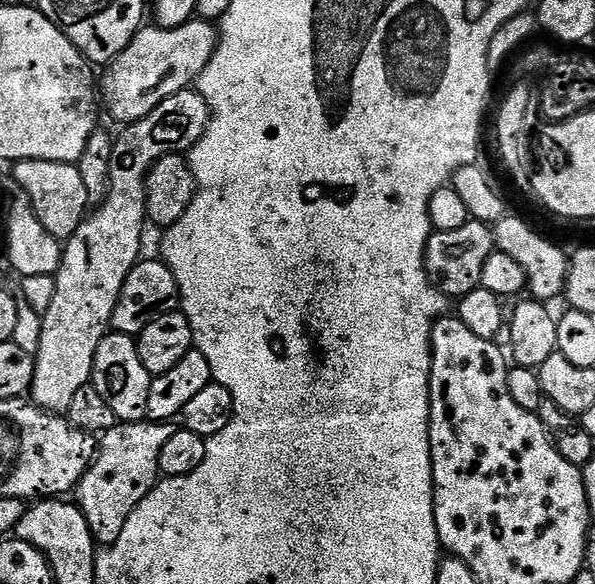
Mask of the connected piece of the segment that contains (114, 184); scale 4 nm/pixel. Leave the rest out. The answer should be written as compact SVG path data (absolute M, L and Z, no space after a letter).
M186 88L158 103L148 115L132 125L124 125L119 130L120 137L118 133L113 140L106 199L89 212L76 234L68 238L63 246L60 269L54 274L56 290L54 299L50 303L50 311L46 311L39 318L40 346L34 349L36 366L32 376L30 397L41 409L57 415L67 414L78 387L91 382L94 355L98 351L98 343L102 343L105 333L109 332L112 312L118 303L122 283L126 283L126 275L130 275L130 271L142 257L140 240L144 237L144 225L146 226L148 215L144 180L147 179L149 171L158 159L171 153L187 154L188 150L198 143L198 139L202 139L210 117L208 104L202 99L200 93Z

